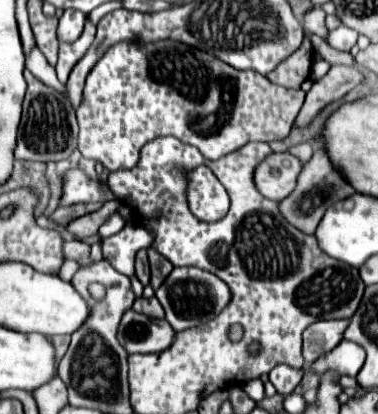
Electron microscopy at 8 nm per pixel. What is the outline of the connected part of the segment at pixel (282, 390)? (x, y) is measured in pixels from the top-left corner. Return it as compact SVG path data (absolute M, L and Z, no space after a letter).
M276 366L272 372L270 372L270 382L274 384L276 392L280 396L288 396L294 392L294 388L300 384L302 380L302 370L296 370L296 368L290 368L290 366Z

